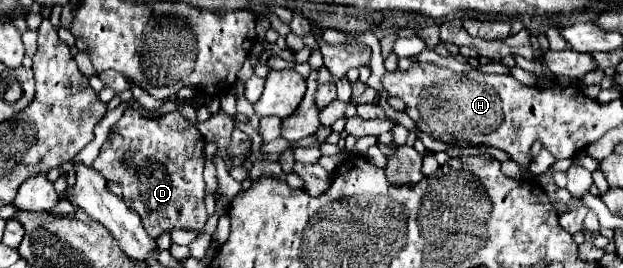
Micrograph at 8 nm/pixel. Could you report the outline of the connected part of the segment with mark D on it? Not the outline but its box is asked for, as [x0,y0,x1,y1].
[93,108,207,238]

